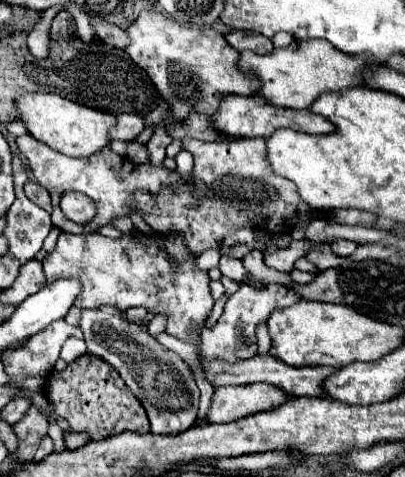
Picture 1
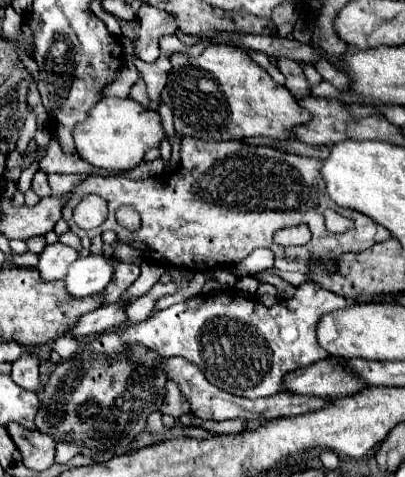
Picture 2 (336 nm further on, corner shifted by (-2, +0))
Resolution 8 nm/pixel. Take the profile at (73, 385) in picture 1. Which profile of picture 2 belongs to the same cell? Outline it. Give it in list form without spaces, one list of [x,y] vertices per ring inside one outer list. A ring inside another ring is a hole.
[[[168,381],[168,387],[166,387],[166,401],[162,405],[162,413],[168,413],[168,415],[174,415],[174,417],[180,417],[182,413],[188,413],[190,411],[190,403],[188,399],[182,395],[180,387],[174,383],[174,381]]]

